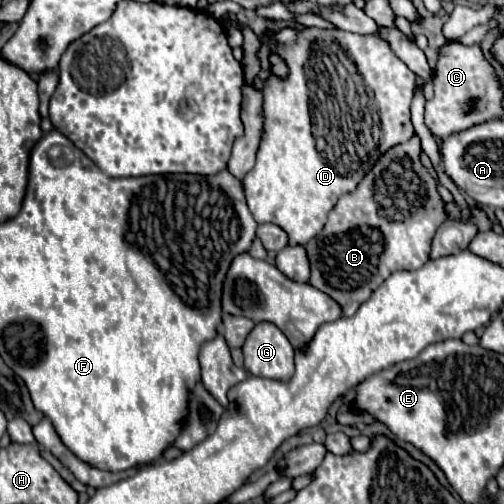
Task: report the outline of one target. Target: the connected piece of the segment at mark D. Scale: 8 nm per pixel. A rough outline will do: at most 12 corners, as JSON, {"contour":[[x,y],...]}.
{"contour":[[286,28],[244,176],[308,244],[414,128],[378,36]]}

